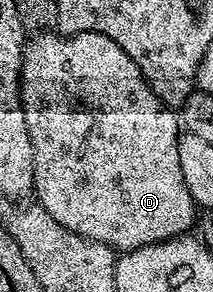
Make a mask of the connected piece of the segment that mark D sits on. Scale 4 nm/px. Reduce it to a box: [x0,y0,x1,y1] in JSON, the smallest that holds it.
[19,32,197,252]

